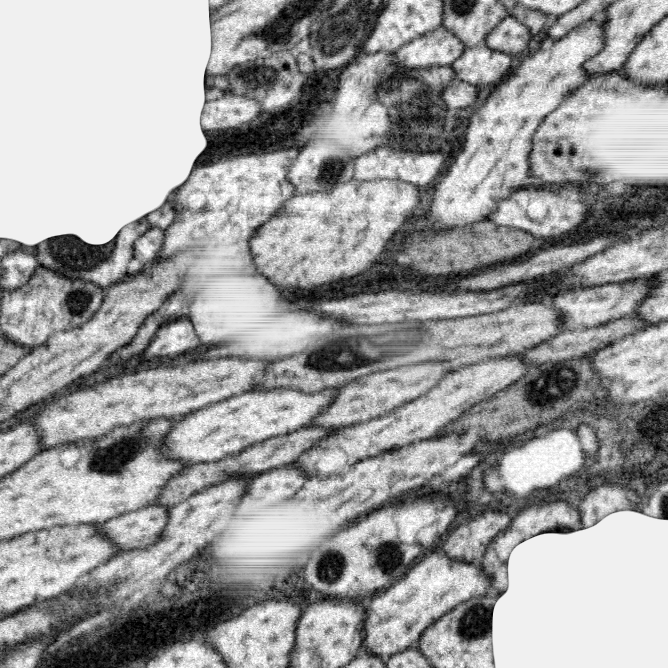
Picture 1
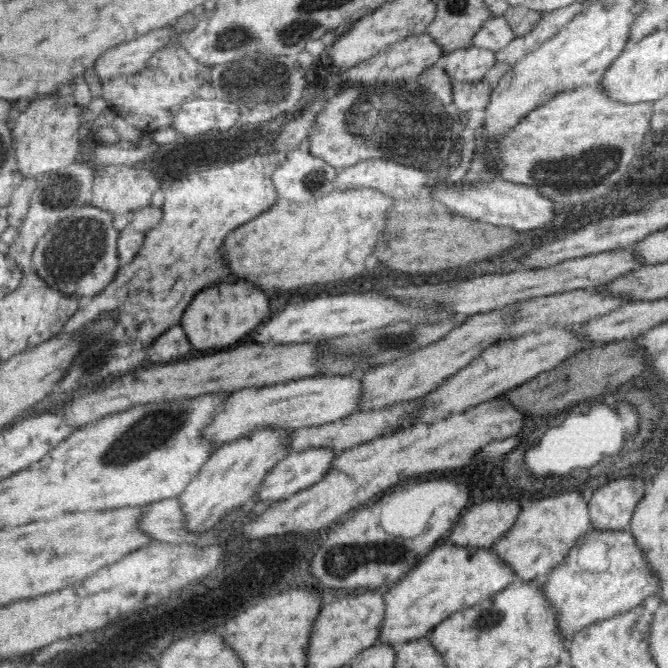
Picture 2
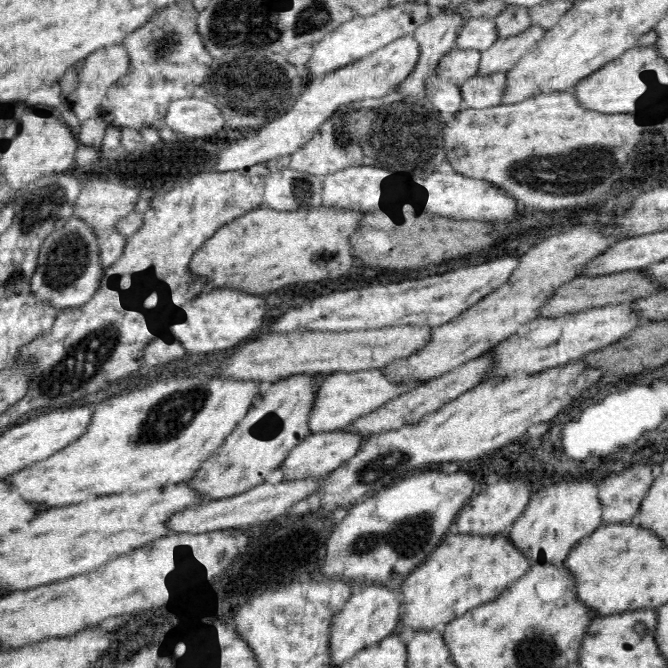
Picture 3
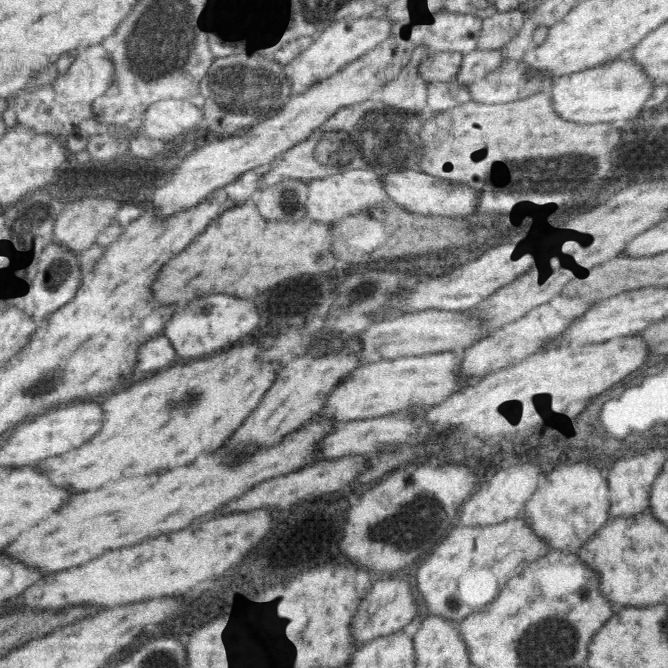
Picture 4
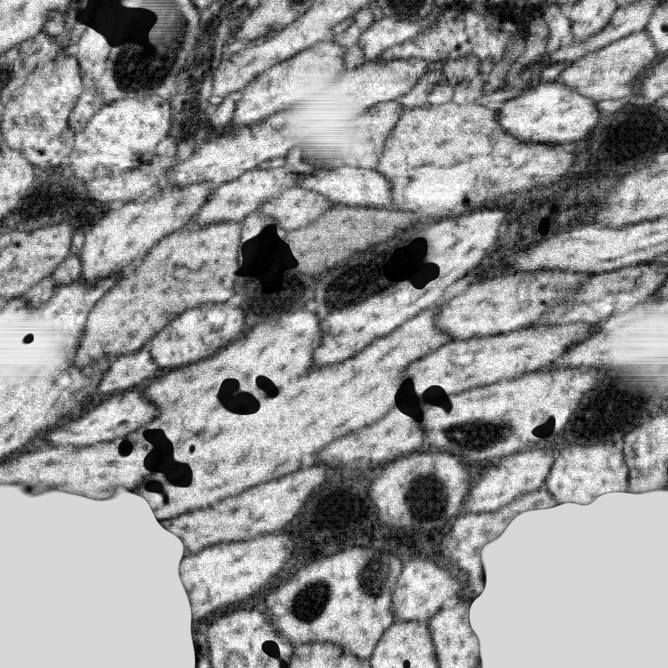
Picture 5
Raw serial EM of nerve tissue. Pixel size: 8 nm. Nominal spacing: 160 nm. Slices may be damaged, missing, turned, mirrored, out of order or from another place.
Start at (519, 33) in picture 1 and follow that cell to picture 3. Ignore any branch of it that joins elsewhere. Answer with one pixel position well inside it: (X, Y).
(479, 34)

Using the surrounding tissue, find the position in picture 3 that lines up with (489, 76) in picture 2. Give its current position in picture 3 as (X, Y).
(489, 76)

